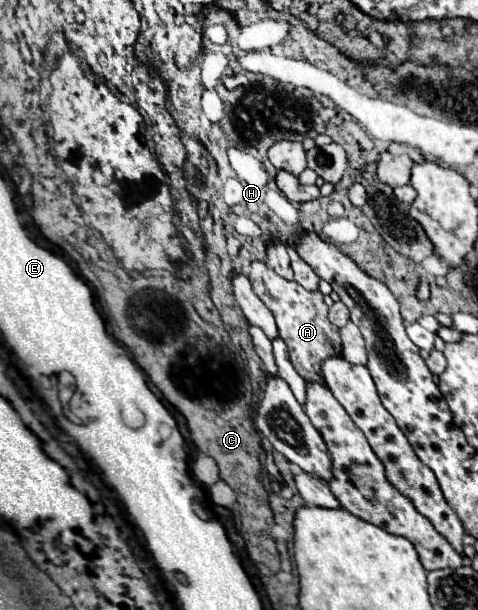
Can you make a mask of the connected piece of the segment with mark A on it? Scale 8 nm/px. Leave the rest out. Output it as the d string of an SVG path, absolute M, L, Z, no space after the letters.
M253 262L247 270L247 278L255 294L263 300L263 304L273 312L279 328L281 340L287 344L291 364L307 382L323 384L323 360L327 356L341 356L341 336L339 328L327 318L327 304L323 302L321 292L309 292L303 286L281 278L277 272L269 270L263 262Z

